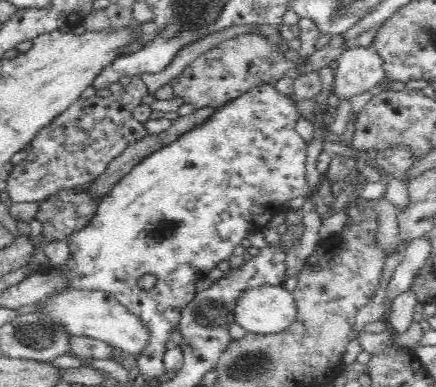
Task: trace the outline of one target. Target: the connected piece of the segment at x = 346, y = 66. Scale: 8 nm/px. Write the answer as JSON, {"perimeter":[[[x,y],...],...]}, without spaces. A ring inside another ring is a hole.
{"perimeter":[[[374,43],[370,47],[348,47],[344,53],[338,56],[334,64],[335,81],[334,89],[340,99],[360,94],[364,91],[370,91],[384,77],[384,58],[378,52]]]}

